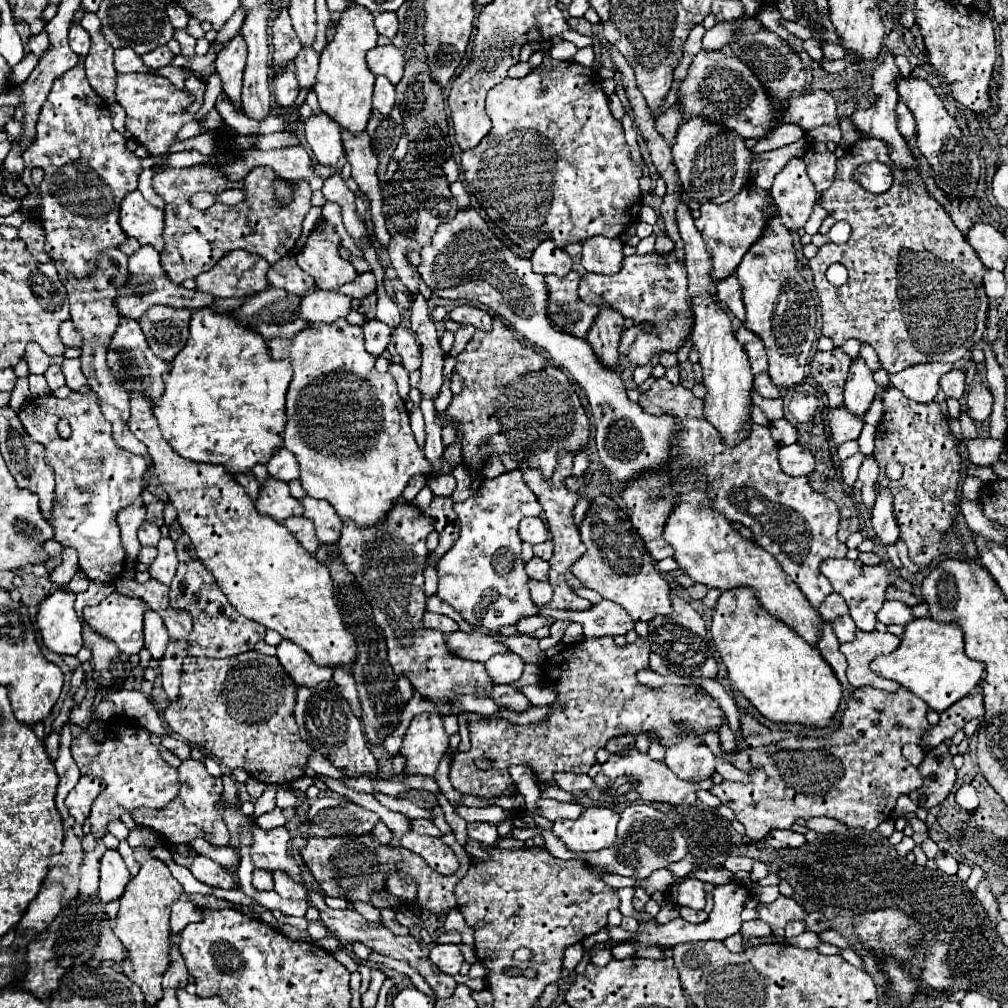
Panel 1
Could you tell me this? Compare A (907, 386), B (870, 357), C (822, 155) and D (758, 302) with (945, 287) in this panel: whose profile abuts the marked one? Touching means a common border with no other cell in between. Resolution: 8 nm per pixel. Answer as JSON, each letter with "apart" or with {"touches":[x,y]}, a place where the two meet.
{"A":{"touches":[920,364]},"B":{"touches":[875,352]},"C":{"touches":[833,179]},"D":{"touches":[817,307]}}

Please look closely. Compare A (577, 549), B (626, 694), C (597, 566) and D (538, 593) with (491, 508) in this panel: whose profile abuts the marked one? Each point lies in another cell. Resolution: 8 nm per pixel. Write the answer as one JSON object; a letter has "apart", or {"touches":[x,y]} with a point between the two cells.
{"A":{"touches":[530,490]},"B":{"touches":[599,636]},"C":{"touches":[622,607]},"D":{"touches":[529,595]}}

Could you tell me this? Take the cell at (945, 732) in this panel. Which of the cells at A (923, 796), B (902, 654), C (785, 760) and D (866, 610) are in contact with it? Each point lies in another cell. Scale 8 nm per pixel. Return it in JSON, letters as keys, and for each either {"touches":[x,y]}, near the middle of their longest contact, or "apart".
{"A":{"touches":[939,745]},"B":{"touches":[957,700]},"C":{"touches":[924,734]},"D":"apart"}

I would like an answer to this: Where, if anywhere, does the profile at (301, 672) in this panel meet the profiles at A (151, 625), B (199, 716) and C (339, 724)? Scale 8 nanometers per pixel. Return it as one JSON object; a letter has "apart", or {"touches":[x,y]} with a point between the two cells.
{"A":"apart","B":{"touches":[285,671]},"C":{"touches":[316,686]}}

